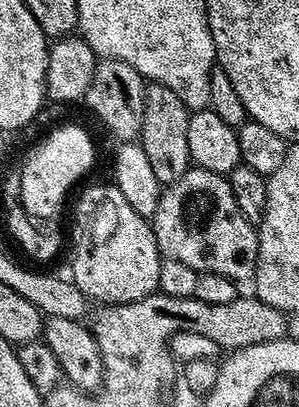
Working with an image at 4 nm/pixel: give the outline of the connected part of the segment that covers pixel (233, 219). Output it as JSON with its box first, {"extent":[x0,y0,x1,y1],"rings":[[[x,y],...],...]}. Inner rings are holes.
{"extent":[151,167,261,286],"rings":[[[190,167],[179,182],[162,191],[159,210],[151,223],[164,259],[184,262],[199,274],[223,274],[245,286],[257,274],[261,237],[255,224],[245,217],[237,192],[229,182],[211,170]]]}

